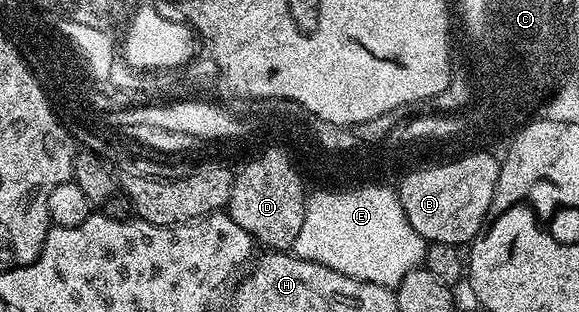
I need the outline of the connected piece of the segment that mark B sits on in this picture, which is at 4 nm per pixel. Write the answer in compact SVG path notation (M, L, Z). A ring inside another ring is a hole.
M486 150L473 151L470 155L437 163L434 167L421 167L405 176L402 174L399 194L411 229L429 243L472 244L473 238L481 234L490 214L498 170L498 156Z

